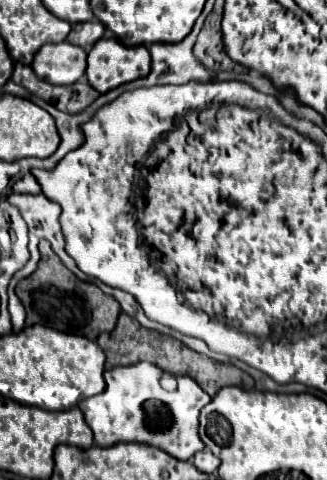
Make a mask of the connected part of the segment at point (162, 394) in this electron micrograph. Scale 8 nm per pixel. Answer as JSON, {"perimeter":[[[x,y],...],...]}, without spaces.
{"perimeter":[[[149,362],[117,366],[105,372],[105,390],[79,404],[87,424],[95,434],[97,446],[119,442],[139,442],[155,446],[177,460],[191,460],[203,448],[199,438],[199,412],[209,404],[209,394],[189,376],[177,376],[177,390],[167,392],[159,384],[161,368]]]}

